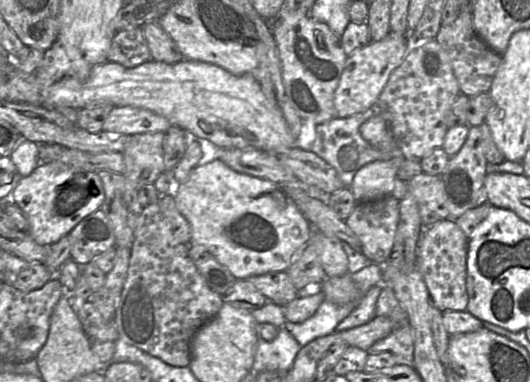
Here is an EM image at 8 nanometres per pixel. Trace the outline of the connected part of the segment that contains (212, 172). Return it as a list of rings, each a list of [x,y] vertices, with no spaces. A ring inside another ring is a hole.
[[[221,160],[199,164],[192,169],[185,181],[175,185],[174,199],[177,209],[190,225],[189,244],[205,246],[236,279],[286,271],[302,253],[315,231],[279,184],[236,172]]]

